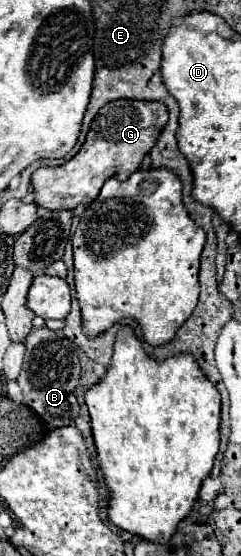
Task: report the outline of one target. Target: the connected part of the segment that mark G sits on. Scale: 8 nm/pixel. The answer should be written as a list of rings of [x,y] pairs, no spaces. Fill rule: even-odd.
[[[115,100],[105,104],[91,122],[85,144],[69,162],[57,168],[37,168],[33,172],[31,186],[35,204],[45,210],[75,210],[79,204],[91,204],[113,174],[117,174],[119,180],[127,180],[127,176],[139,168],[141,160],[157,142],[167,118],[167,108],[157,102]]]

